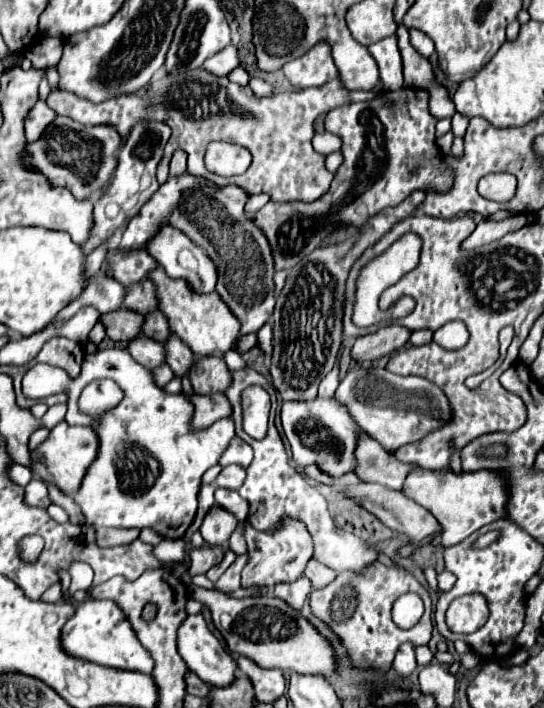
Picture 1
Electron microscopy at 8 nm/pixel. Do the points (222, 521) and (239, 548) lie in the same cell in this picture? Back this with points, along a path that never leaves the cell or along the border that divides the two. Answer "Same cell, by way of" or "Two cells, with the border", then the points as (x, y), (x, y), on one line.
Two cells, with the border (227, 548), (229, 538), (232, 537), (233, 532), (235, 532), (235, 530), (237, 529), (239, 521)

